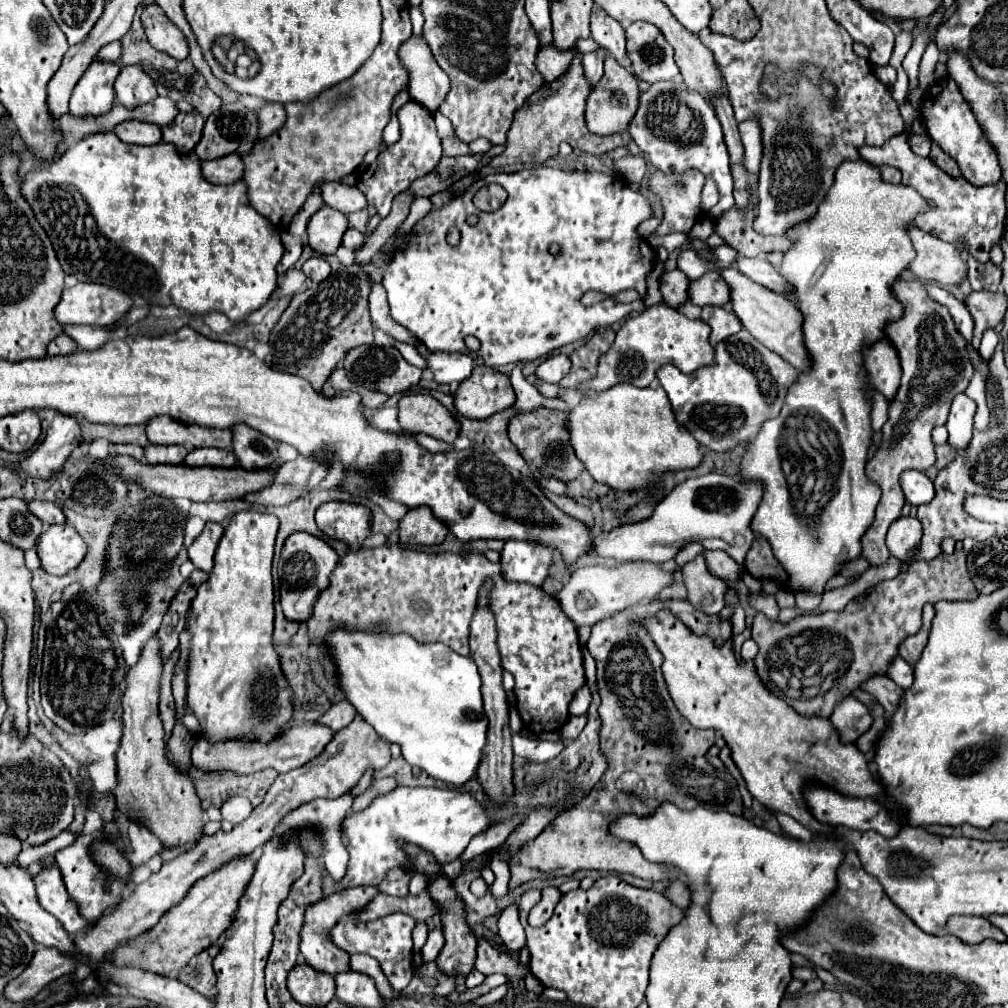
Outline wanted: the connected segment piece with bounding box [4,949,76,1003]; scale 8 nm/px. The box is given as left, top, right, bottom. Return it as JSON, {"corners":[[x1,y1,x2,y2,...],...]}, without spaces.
{"corners":[[42,949,32,957,30,967,24,969,20,973,20,977,16,977,16,981,10,981,4,987,4,997,14,1003,32,999,50,981,72,973,76,969,74,963,76,961,72,957,68,959,68,957,60,955,60,951,56,951,56,949]]}

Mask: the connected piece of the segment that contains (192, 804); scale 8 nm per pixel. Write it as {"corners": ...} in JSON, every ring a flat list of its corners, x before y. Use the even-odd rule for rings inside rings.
{"corners":[[154,637,142,649,142,655,134,667,128,669,126,691,122,697,122,721,124,737,116,753,118,765,118,785,116,785,116,805,118,809,136,825,146,827,154,833,162,845,168,849,184,847,198,841,202,833,202,809,196,797,194,785,188,775,180,773,166,759,164,729,158,717,158,691,160,691,162,659,160,641]]}

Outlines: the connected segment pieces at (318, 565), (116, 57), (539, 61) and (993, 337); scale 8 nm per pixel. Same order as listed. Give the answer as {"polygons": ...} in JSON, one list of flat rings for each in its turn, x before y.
{"polygons":[[[292,533,288,541,284,543,282,557,278,563,278,573,280,573,280,603,284,609,284,615,290,621,306,621,312,615,312,607,316,597,330,585,330,573,338,563,336,551,324,543,322,539,308,535,308,533]],[[108,43,106,47,102,47,100,49,100,53,96,55,96,59,100,57,104,57,104,59,108,59,108,61,114,61,114,63,118,63,118,65,122,65,120,63,120,51,122,51,122,45,120,43]],[[544,45,544,47,540,47,540,51,538,51,538,57,536,57,536,67,540,69,540,73,542,73,542,77,546,79,546,81,552,81,552,79,556,79,556,77,560,77,566,69,568,69,568,65,570,65,570,61,572,61,572,57,576,55,578,51,560,51,560,49,554,49,554,45]],[[993,328,987,329,982,337,979,353,980,355,986,359,990,360,994,354,996,345,998,345,1000,341,999,335,994,331]]]}

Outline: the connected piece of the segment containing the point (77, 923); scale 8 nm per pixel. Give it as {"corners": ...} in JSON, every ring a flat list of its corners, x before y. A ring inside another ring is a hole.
{"corners":[[48,865,48,867,40,869,38,873,32,875,32,879,34,879,36,891,38,891,40,905,48,913,52,913,70,935,88,927,88,921,84,917,80,917,78,907,66,893,60,869,56,865]]}

